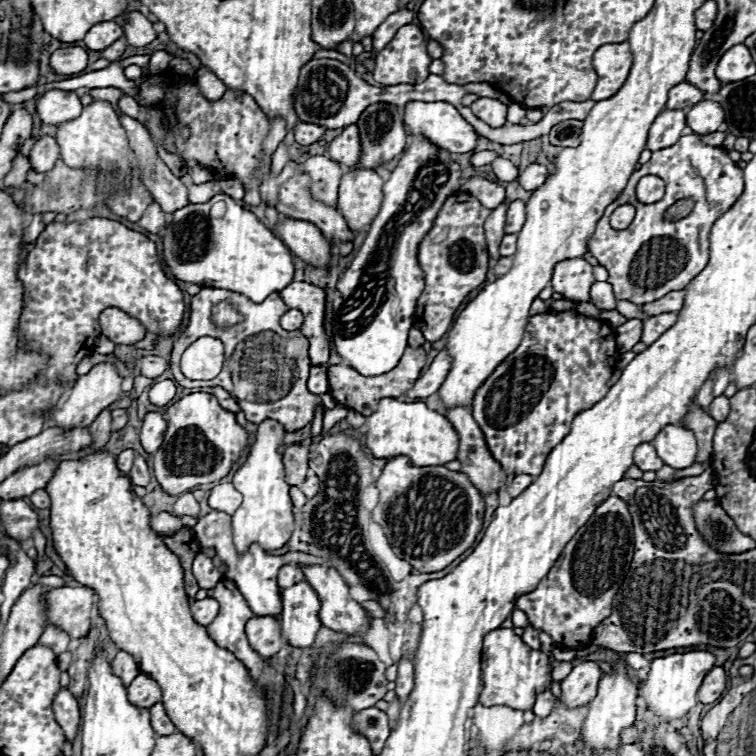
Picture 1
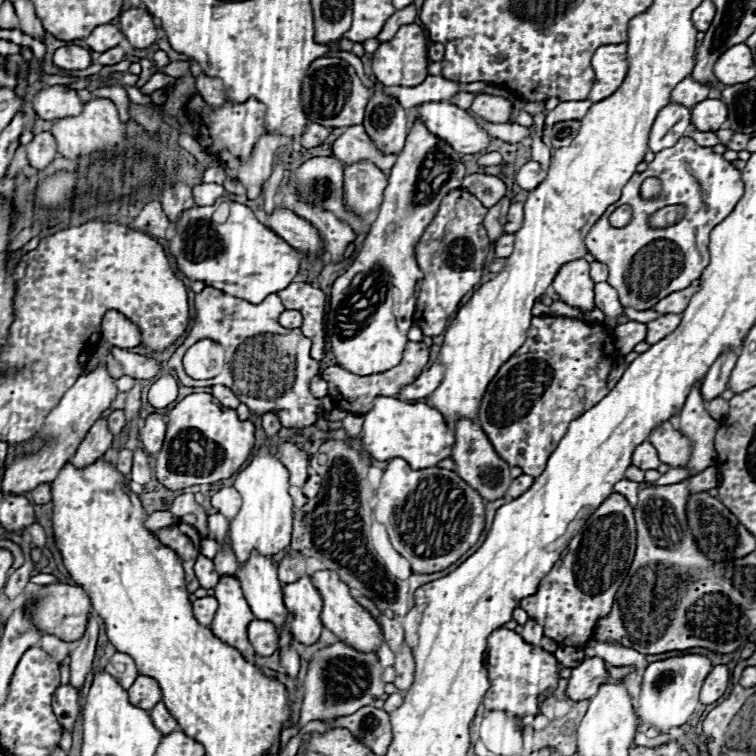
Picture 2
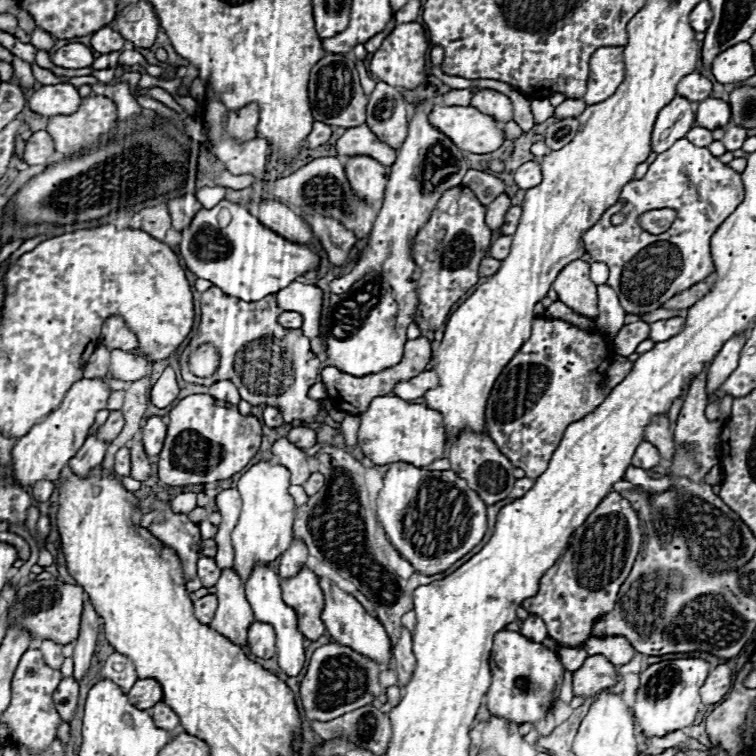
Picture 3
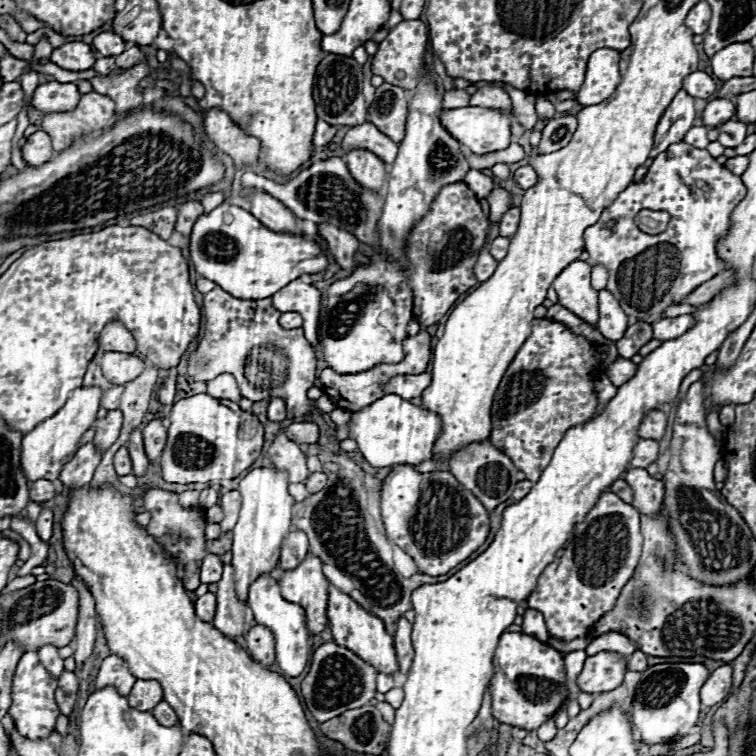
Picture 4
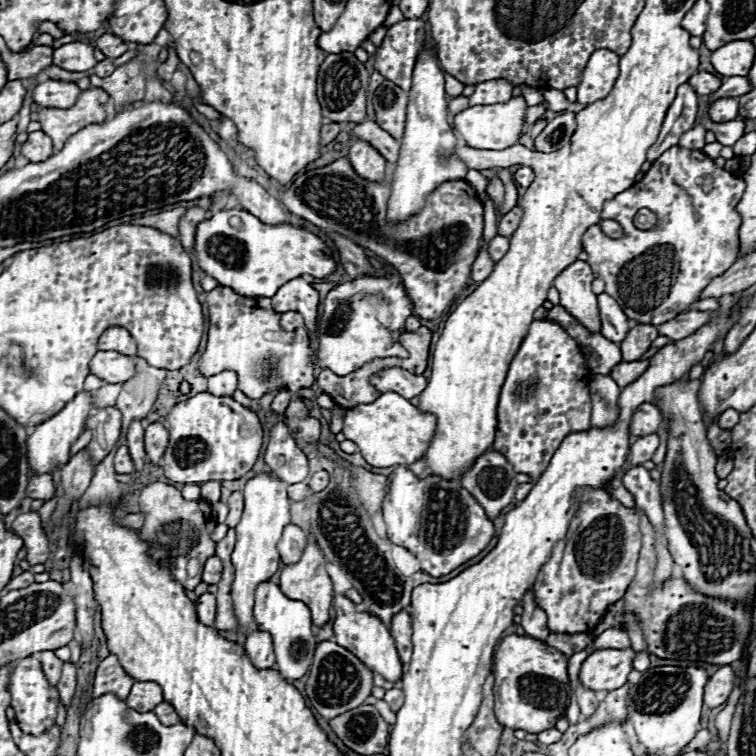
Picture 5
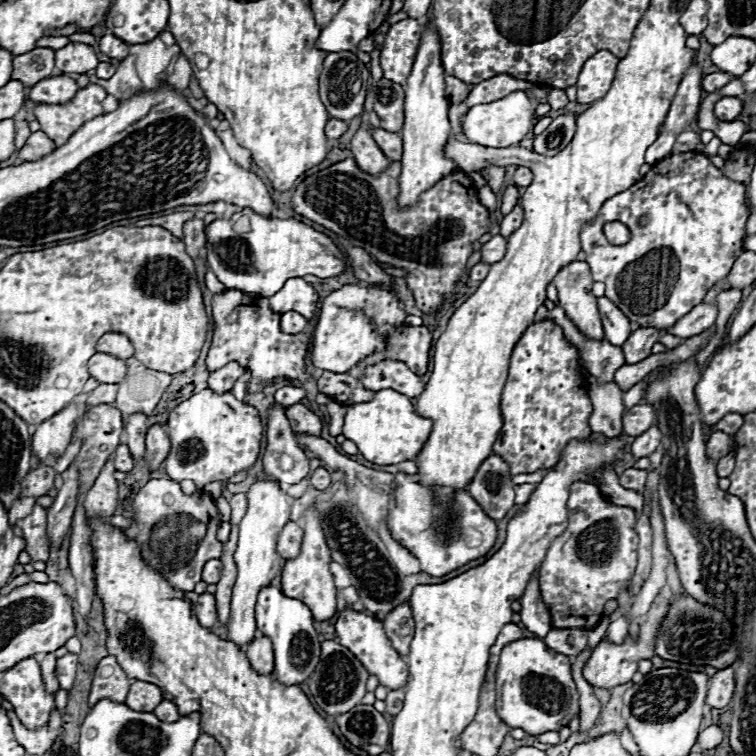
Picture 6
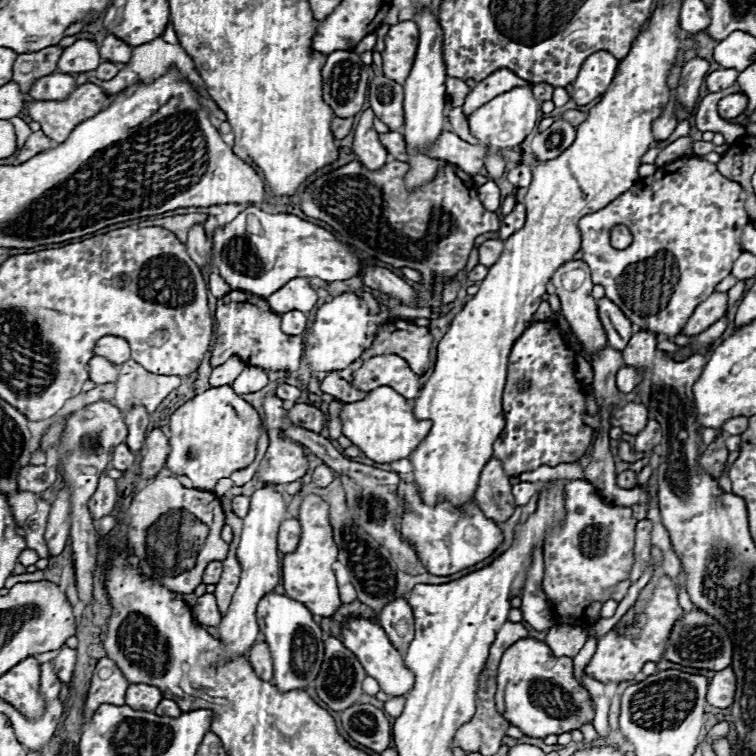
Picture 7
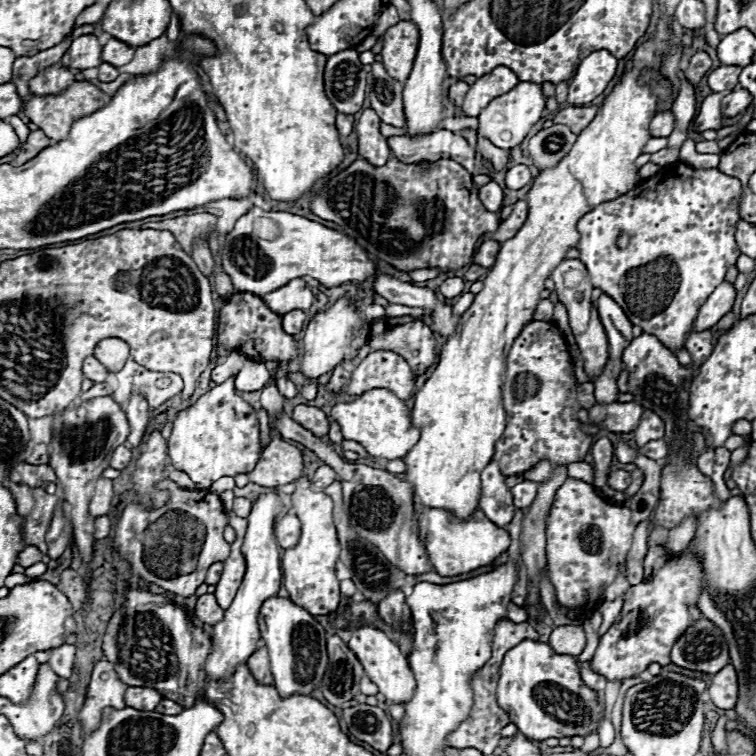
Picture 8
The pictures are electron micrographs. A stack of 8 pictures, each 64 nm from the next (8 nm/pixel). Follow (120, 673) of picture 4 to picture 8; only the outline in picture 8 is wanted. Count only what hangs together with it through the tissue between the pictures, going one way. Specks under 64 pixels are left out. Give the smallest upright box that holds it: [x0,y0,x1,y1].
[78,660,126,734]

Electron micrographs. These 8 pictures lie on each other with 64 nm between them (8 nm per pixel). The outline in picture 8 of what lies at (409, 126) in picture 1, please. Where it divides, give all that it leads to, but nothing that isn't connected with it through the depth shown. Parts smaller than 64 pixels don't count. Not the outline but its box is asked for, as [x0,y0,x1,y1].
[478,82,546,150]

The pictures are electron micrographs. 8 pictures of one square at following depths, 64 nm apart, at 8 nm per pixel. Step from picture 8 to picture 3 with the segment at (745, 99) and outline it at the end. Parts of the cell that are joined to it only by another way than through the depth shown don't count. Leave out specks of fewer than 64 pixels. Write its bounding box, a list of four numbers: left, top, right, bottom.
[696,98,730,130]

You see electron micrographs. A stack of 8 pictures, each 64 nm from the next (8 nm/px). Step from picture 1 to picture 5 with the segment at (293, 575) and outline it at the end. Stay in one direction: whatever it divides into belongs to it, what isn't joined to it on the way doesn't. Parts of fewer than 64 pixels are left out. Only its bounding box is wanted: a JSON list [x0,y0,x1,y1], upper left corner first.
[278,524,308,564]

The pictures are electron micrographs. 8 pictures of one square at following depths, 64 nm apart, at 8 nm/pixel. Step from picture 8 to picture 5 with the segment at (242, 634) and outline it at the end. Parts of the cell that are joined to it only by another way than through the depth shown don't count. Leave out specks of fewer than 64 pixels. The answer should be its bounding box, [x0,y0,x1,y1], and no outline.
[232,472,292,634]

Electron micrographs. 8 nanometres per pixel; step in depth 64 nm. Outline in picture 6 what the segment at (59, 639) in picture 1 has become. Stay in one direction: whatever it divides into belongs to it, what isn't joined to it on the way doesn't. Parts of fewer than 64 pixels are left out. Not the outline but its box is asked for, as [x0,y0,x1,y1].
[40,654,60,692]

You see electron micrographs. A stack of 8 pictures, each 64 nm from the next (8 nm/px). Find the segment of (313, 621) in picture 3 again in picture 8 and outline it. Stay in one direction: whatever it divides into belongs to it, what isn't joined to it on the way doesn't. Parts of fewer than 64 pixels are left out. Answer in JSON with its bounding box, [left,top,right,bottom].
[282,476,340,616]

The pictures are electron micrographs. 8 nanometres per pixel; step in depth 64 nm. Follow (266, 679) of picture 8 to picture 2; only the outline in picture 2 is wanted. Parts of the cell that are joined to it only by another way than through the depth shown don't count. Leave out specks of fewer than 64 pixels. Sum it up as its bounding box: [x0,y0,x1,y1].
[248,620,278,656]

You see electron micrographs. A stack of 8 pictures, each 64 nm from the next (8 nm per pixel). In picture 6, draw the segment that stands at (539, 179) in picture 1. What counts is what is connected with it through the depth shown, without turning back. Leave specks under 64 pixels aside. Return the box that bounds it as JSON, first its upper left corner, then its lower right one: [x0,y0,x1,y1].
[514,166,532,186]

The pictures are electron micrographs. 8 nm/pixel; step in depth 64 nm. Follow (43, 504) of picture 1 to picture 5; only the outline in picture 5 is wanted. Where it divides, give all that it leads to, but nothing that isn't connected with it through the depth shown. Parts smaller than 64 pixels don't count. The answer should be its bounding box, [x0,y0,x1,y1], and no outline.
[28,474,54,500]

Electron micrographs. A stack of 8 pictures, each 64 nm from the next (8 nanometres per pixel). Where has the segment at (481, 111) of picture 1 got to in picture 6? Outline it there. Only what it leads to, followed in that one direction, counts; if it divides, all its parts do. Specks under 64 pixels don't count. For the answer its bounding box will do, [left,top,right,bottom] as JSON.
[466,74,535,108]

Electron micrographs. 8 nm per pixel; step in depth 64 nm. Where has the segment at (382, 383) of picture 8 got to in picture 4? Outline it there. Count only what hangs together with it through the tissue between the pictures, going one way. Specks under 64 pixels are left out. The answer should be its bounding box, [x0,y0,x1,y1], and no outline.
[384,374,432,400]

